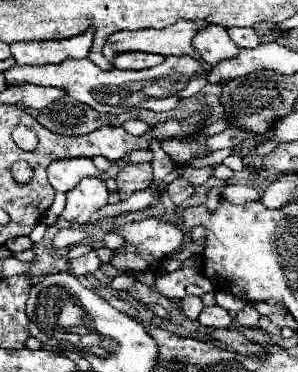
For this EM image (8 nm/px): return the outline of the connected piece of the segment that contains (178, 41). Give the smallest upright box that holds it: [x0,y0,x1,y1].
[102,20,208,60]

